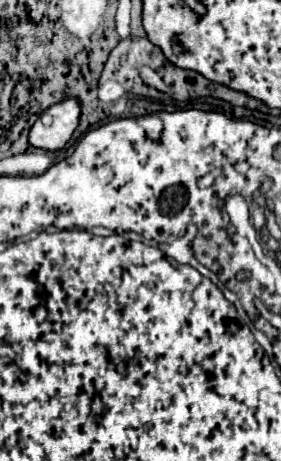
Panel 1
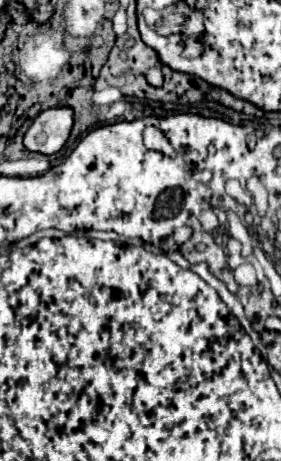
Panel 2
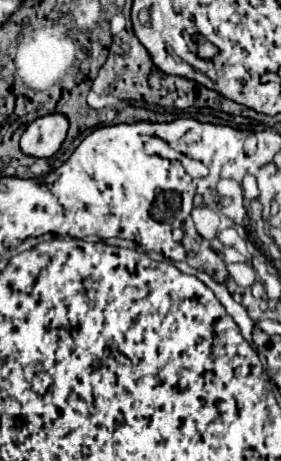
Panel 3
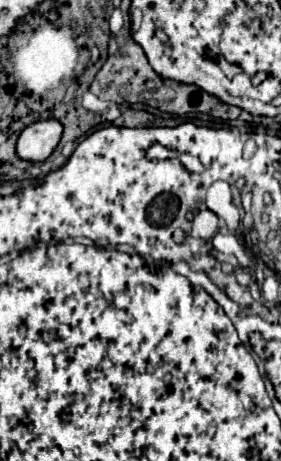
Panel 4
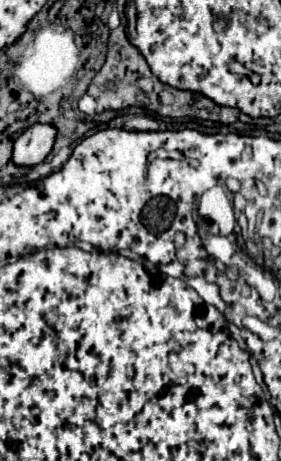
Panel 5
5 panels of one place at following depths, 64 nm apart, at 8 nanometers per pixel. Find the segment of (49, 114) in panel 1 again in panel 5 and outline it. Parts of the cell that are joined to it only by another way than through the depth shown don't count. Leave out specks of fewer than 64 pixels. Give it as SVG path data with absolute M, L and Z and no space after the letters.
M34 124L24 130L14 144L12 160L18 166L36 166L50 154L58 130L52 124Z

